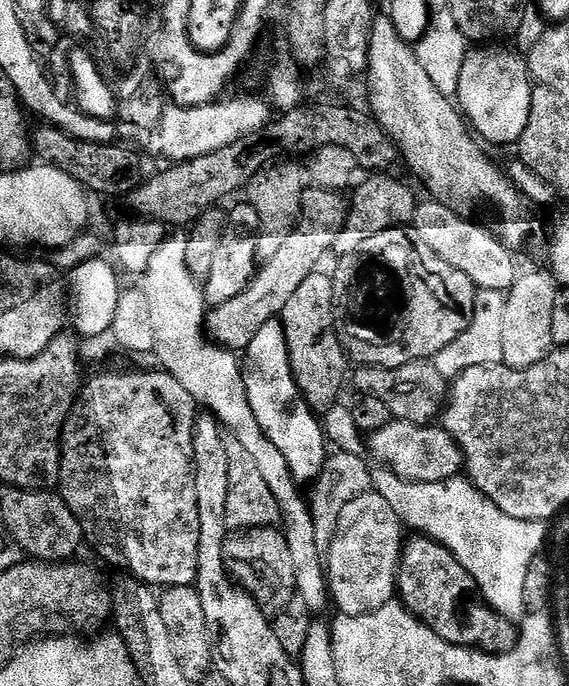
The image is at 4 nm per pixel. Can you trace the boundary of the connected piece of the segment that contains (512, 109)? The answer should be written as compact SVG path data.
M480 46L469 51L462 66L462 78L458 78L455 99L464 119L481 141L515 145L526 130L526 122L530 122L532 79L528 77L523 55L503 52L500 48L503 47Z

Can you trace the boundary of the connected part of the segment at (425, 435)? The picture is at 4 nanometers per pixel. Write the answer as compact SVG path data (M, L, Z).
M393 419L382 430L371 433L366 440L366 448L372 451L377 465L389 468L398 478L415 484L446 482L455 480L464 472L464 455L457 446L456 439L443 427L412 425Z

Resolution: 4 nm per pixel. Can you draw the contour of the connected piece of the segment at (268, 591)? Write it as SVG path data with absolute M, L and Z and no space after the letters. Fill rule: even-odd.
M279 527L249 528L247 532L229 535L224 542L224 565L229 576L251 594L265 614L286 610L297 595L294 561L290 546Z

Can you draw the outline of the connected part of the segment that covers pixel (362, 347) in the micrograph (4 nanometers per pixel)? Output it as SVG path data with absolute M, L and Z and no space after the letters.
M403 227L391 228L374 238L366 246L369 260L360 264L353 270L352 276L339 277L336 280L336 329L338 338L344 347L344 353L348 355L353 365L365 368L392 368L405 366L408 362L416 359L433 359L454 338L458 338L470 326L474 314L474 298L477 289L470 278L461 272L455 273L456 279L456 312L451 312L444 305L440 296L432 293L432 288L420 277L416 264L412 261L412 255L418 249L418 241L415 235L408 236Z

